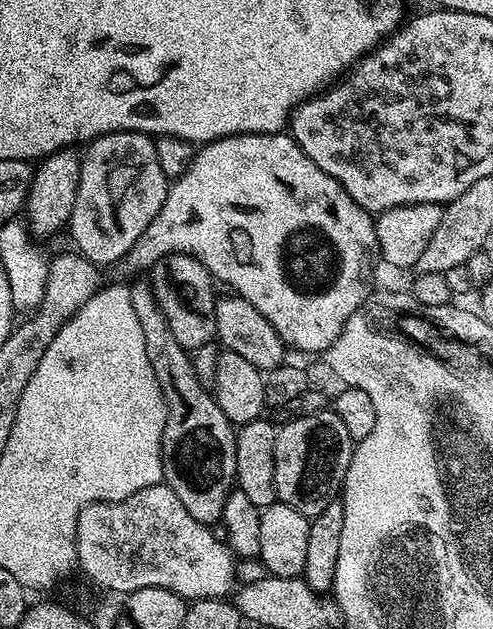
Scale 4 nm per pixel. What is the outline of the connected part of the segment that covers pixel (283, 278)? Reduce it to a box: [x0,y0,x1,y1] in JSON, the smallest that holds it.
[113,132,377,354]

